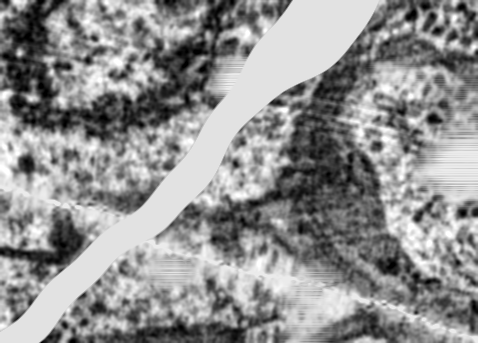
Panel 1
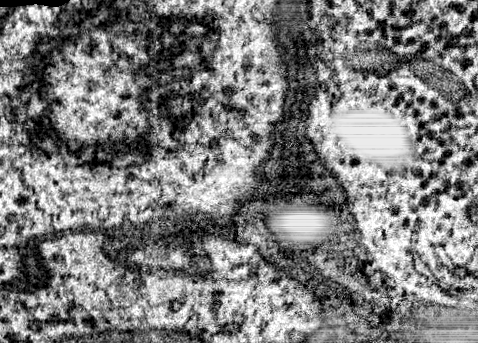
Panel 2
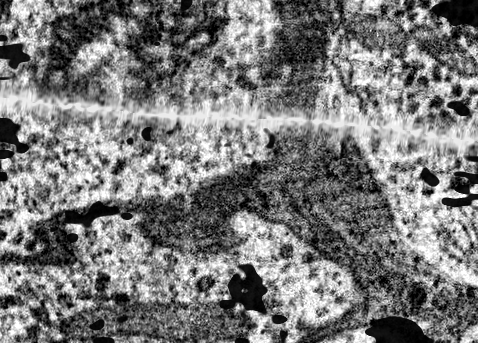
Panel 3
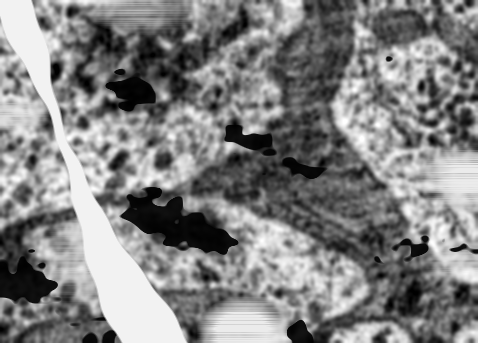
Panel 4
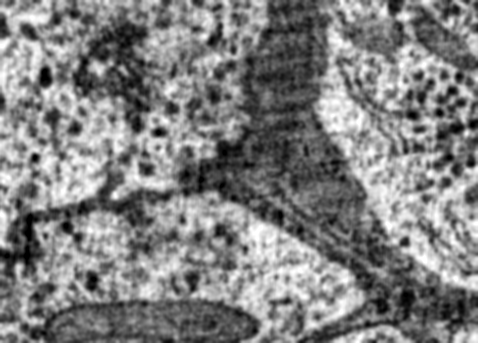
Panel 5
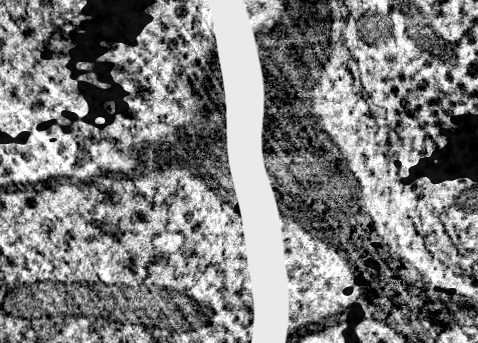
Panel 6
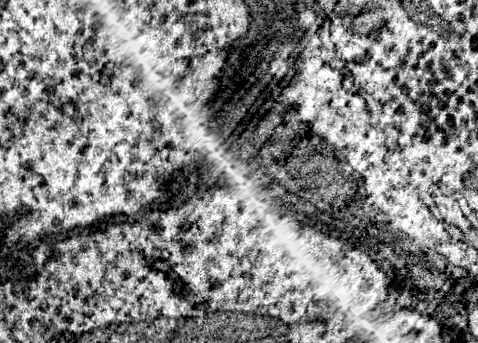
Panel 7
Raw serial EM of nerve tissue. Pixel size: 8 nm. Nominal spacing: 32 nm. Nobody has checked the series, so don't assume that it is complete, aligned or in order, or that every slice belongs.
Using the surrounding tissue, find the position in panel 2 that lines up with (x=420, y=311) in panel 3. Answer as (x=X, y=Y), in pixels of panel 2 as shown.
(x=389, y=331)

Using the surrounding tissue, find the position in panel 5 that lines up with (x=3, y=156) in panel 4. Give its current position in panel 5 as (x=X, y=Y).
(x=6, y=154)

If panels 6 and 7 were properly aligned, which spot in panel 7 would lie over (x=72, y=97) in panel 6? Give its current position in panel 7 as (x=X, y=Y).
(x=117, y=135)

